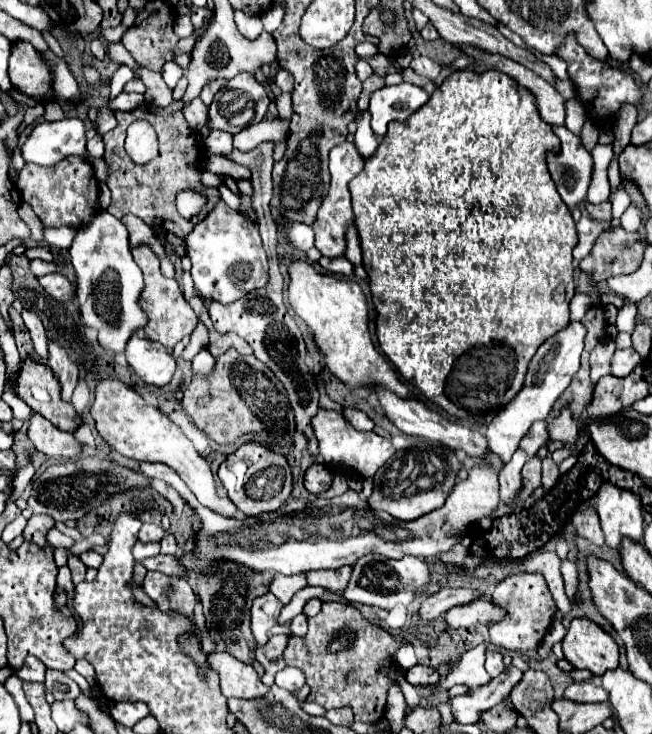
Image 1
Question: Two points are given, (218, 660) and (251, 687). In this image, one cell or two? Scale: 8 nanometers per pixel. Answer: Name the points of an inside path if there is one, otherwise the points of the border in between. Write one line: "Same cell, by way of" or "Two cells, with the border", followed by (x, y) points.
Same cell, by way of (233, 678)

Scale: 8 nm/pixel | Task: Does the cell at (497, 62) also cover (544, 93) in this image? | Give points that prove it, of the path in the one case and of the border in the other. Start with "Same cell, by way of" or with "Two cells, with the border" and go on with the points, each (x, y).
Same cell, by way of (522, 73)

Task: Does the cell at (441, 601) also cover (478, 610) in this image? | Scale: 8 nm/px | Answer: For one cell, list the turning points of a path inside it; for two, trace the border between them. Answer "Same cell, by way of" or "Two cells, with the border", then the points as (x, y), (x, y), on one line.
Two cells, with the border (442, 619), (442, 616), (453, 607), (468, 605), (483, 597)

